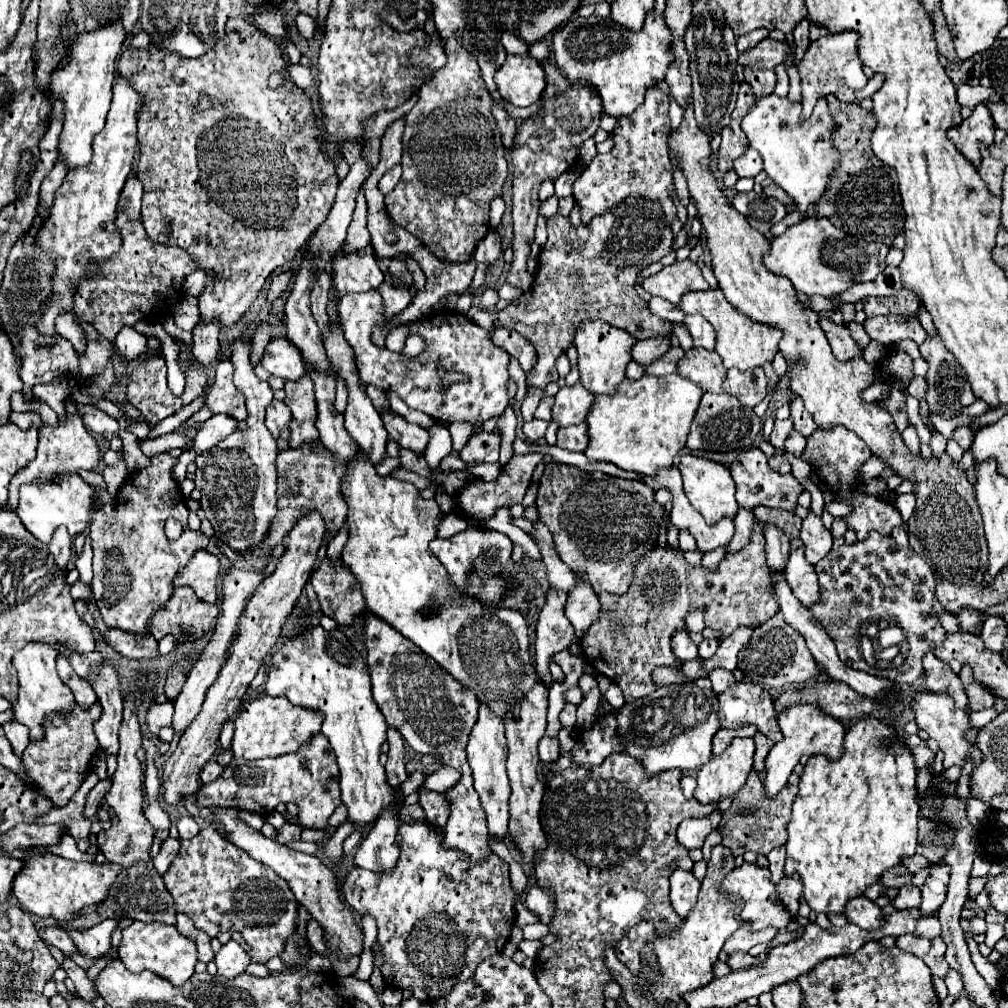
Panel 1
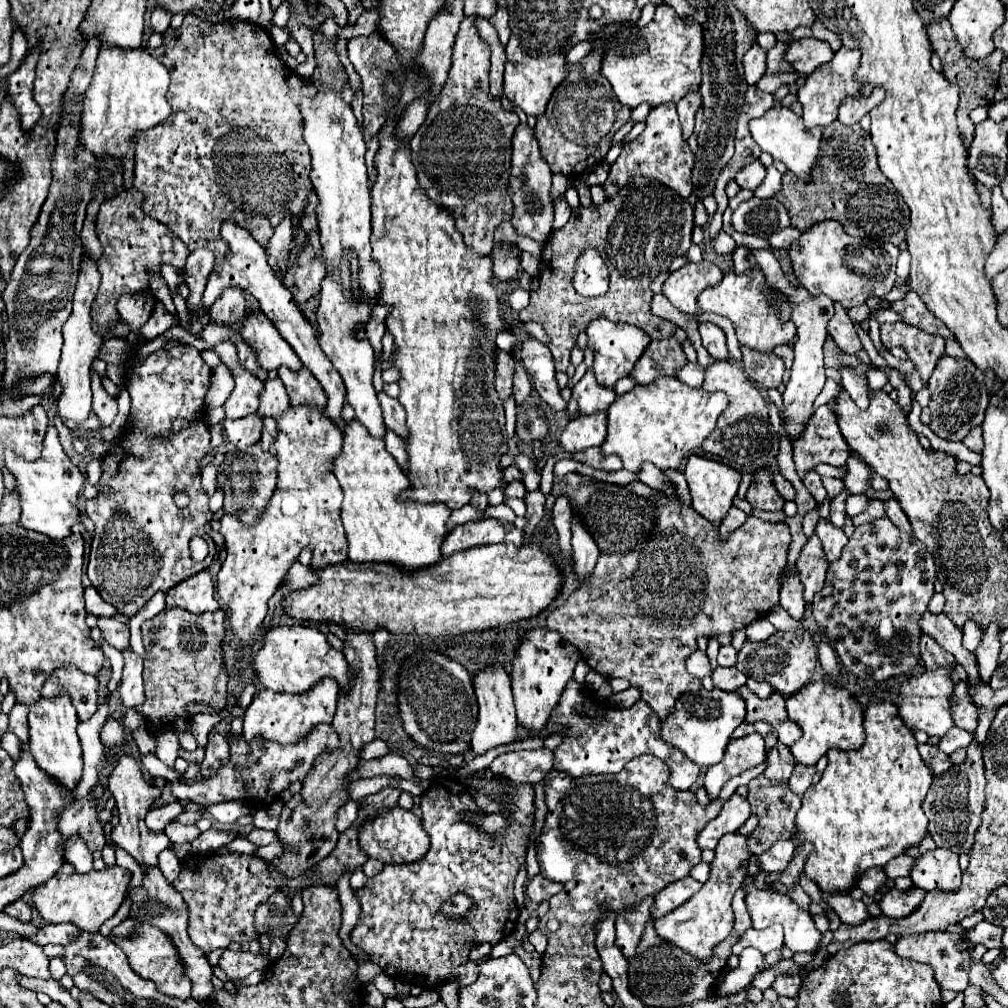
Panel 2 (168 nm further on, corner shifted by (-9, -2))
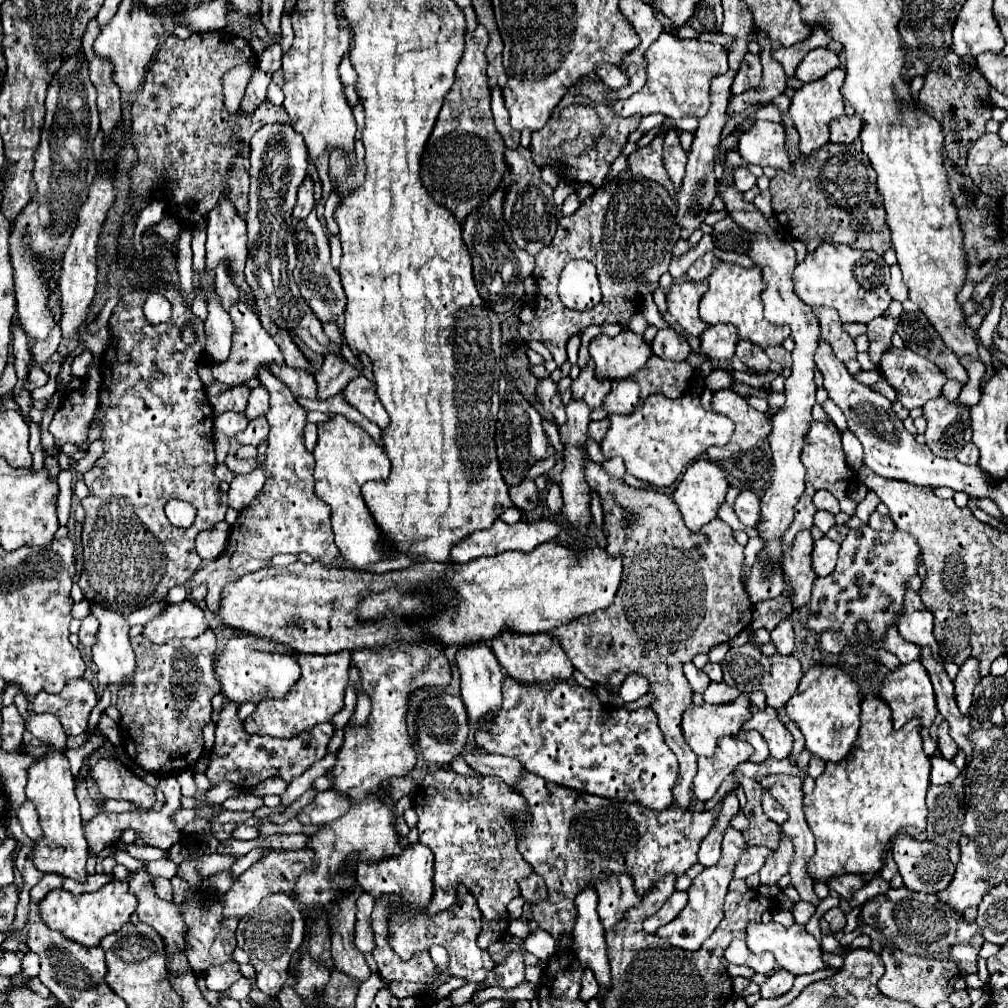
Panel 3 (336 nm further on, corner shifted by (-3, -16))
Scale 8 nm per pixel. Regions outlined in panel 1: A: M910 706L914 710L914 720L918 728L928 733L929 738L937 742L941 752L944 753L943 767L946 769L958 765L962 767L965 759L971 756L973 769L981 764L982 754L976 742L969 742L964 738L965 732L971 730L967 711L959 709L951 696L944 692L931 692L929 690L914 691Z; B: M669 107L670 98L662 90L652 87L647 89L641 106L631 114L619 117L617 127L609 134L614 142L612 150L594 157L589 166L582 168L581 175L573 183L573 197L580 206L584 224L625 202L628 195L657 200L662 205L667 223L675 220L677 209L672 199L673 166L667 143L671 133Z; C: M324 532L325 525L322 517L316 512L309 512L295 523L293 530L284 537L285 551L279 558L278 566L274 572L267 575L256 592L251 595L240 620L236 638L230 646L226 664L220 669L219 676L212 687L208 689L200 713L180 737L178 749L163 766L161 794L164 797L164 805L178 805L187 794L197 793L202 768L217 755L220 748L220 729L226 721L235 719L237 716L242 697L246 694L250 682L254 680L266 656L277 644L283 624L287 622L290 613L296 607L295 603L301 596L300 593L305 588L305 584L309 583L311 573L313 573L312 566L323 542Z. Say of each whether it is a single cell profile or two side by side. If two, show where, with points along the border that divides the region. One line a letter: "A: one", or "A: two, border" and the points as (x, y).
A: one
B: one
C: one

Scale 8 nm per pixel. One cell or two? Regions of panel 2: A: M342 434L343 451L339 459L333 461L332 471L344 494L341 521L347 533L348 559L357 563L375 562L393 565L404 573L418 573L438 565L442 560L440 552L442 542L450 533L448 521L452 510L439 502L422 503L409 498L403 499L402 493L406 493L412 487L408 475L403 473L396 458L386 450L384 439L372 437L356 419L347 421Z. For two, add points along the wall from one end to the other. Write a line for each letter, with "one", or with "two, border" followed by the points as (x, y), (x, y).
A: one

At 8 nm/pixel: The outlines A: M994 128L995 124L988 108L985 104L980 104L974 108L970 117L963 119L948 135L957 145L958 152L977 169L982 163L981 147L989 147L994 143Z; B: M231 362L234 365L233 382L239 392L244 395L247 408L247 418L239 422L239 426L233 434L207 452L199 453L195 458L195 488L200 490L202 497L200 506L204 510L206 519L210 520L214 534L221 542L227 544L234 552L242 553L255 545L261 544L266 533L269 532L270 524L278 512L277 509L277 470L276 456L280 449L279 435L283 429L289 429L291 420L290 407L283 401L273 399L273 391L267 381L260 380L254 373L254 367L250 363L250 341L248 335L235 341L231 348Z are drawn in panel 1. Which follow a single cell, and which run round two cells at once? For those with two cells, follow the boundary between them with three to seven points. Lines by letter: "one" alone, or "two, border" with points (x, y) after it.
A: one
B: two, border (273, 399), (265, 408), (264, 423), (265, 427), (277, 440)

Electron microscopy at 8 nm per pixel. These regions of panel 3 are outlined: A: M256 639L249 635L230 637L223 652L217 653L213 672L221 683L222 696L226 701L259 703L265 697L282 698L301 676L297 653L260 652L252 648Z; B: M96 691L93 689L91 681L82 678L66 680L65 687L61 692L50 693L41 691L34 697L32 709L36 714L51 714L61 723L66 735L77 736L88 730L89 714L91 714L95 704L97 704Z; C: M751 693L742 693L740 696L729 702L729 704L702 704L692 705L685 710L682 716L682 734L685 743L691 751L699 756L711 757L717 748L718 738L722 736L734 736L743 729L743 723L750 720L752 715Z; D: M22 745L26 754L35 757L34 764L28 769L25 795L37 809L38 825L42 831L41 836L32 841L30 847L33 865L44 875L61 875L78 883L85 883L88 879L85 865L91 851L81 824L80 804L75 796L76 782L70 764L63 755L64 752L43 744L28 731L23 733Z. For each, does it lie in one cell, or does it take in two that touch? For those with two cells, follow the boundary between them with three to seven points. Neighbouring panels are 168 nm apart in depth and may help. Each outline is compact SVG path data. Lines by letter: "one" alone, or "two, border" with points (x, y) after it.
A: one
B: one
C: one
D: one

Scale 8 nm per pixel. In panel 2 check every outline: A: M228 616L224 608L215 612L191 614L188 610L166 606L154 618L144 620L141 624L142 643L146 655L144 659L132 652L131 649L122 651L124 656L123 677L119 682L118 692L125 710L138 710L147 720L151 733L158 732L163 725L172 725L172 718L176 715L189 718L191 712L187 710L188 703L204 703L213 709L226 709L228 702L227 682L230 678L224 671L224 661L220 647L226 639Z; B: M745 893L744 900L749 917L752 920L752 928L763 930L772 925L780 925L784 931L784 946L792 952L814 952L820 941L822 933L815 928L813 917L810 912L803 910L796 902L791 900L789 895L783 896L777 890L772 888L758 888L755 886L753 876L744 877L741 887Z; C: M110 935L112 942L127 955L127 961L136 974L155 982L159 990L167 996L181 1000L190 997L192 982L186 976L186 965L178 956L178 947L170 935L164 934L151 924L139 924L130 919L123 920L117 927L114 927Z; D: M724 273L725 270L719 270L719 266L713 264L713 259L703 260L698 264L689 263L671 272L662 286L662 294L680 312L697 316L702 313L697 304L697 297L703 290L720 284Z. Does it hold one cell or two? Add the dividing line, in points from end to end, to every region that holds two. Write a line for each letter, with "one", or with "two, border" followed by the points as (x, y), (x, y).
A: two, border (144, 659), (141, 672), (144, 701), (137, 709)
B: one
C: one
D: one

